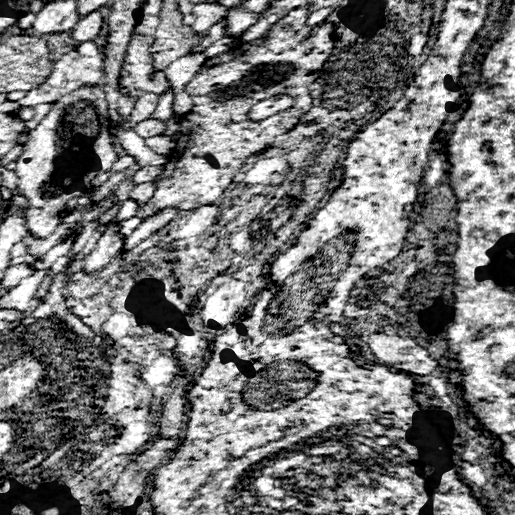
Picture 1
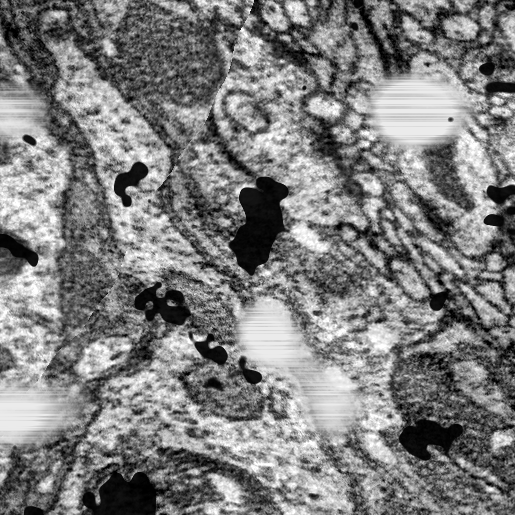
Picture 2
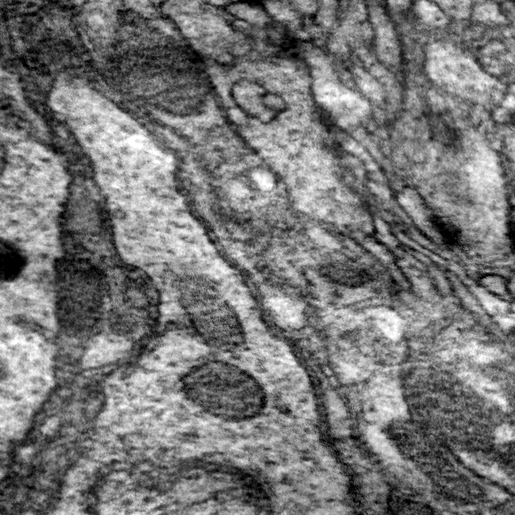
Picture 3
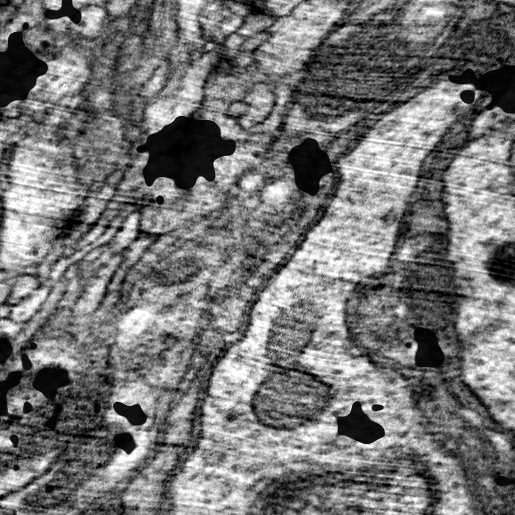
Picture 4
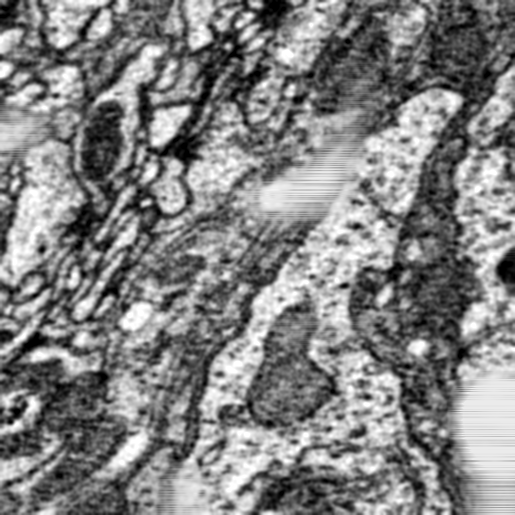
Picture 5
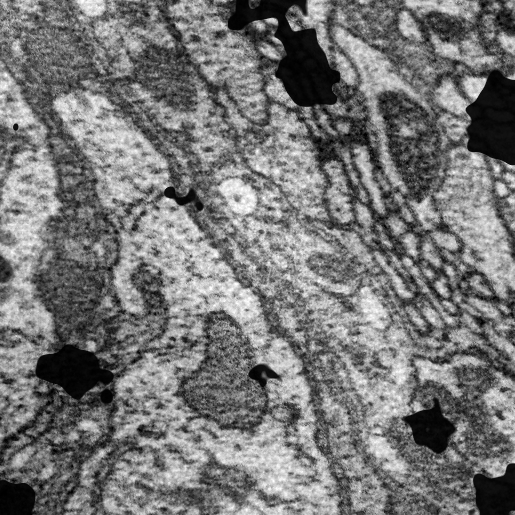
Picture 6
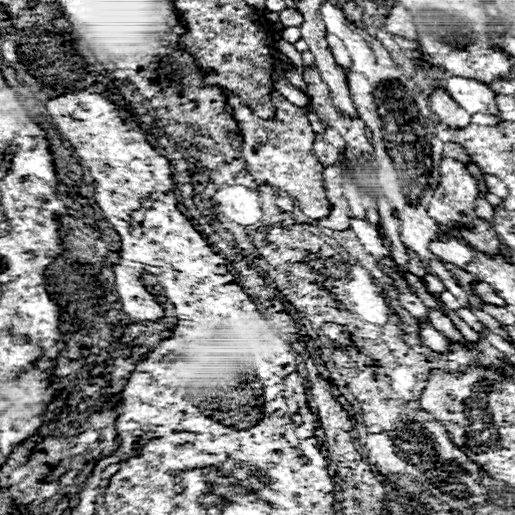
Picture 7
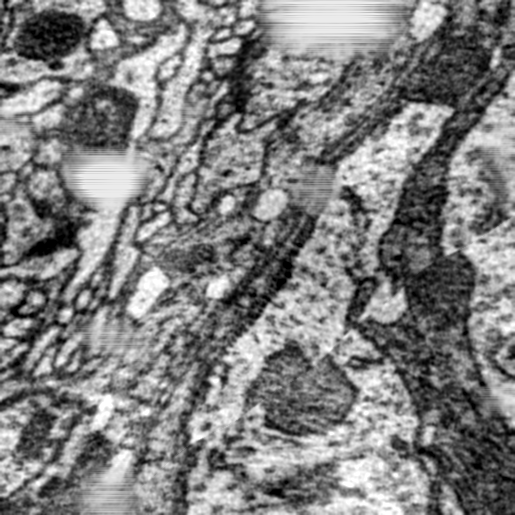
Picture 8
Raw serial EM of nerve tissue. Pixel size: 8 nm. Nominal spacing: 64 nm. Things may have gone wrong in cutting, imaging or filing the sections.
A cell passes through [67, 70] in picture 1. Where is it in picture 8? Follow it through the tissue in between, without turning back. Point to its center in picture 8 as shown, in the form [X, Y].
[42, 123]

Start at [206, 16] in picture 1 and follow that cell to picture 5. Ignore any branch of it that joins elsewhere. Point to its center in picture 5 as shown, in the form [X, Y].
[222, 24]

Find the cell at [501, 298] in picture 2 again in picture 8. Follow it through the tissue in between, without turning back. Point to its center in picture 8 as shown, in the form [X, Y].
[35, 301]

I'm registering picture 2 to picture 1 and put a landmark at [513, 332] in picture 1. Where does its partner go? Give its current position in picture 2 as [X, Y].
[3, 317]

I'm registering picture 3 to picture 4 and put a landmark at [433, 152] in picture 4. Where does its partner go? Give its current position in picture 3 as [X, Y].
[82, 154]

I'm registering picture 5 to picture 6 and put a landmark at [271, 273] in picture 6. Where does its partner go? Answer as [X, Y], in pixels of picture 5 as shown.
[243, 273]

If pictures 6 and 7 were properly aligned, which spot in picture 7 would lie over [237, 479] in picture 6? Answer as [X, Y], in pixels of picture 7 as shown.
[241, 476]

